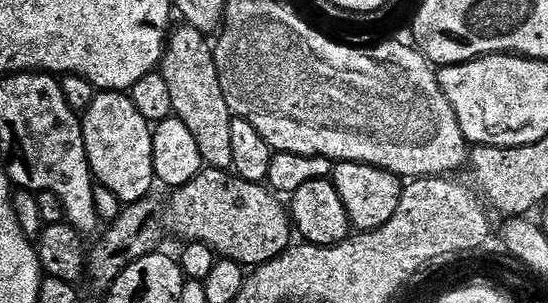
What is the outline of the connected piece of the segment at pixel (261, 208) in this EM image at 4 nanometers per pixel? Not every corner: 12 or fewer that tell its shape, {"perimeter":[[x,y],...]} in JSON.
{"perimeter":[[202,169],[171,195],[184,241],[241,265],[294,243],[264,183]]}

